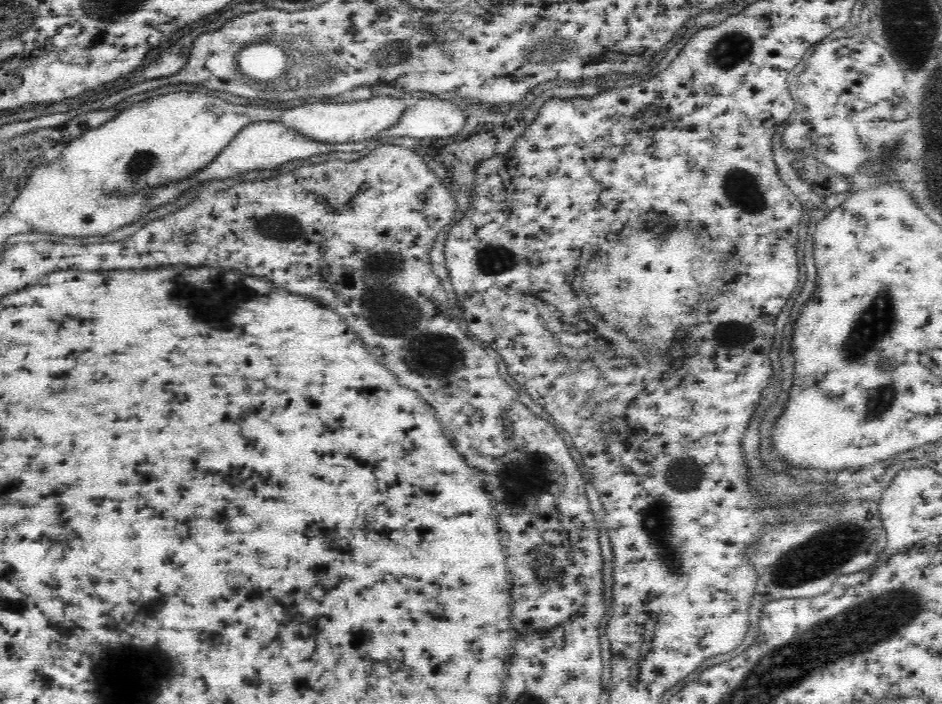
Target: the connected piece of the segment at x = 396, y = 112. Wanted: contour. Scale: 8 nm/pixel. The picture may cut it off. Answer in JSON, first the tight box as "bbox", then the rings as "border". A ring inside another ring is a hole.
{"bbox":[284,95,407,144],"border":[[[384,95],[369,98],[364,102],[350,102],[350,104],[306,104],[306,106],[284,110],[284,127],[298,135],[312,138],[316,142],[326,142],[326,144],[362,142],[394,126],[407,107],[404,99]]]}

